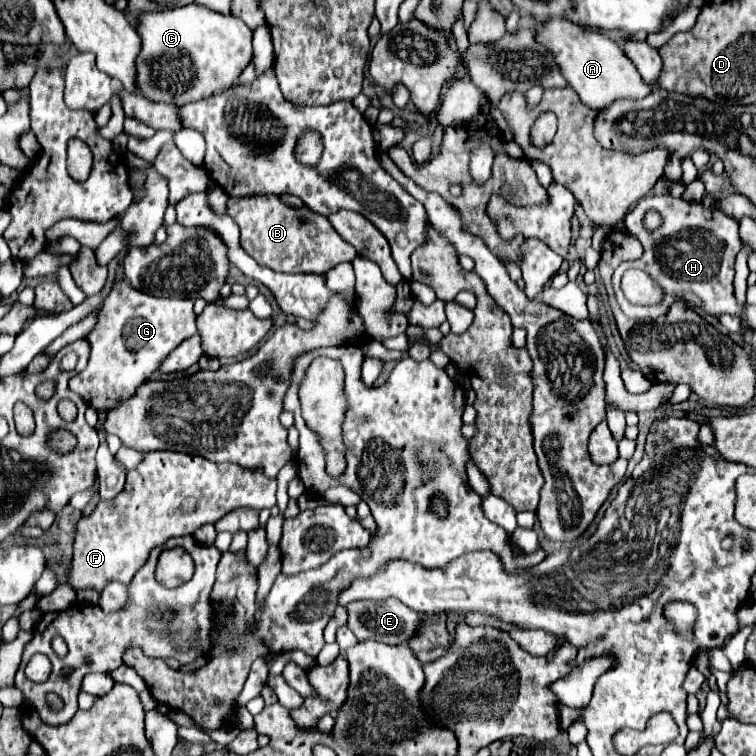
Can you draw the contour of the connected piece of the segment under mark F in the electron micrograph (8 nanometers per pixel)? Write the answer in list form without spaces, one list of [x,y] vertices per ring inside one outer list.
[[[177,451],[147,453],[143,461],[127,473],[123,491],[111,501],[101,501],[91,517],[83,517],[79,521],[79,531],[75,537],[75,557],[69,563],[69,585],[73,589],[103,589],[111,579],[127,585],[129,579],[133,579],[135,571],[145,563],[153,547],[161,547],[167,539],[181,533],[193,533],[201,525],[215,523],[227,511],[243,507],[243,503],[253,509],[271,509],[275,505],[276,492],[276,479],[267,479],[265,475],[261,475],[261,469],[247,469],[235,463],[213,463],[199,455],[185,455]]]

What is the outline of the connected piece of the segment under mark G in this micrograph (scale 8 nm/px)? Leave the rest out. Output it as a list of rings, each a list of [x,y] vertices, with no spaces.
[[[117,283],[99,309],[95,327],[87,333],[91,355],[87,367],[77,373],[69,387],[79,393],[93,409],[109,411],[117,399],[127,399],[145,383],[159,363],[187,337],[197,333],[191,299],[157,299],[133,291],[129,283]]]

